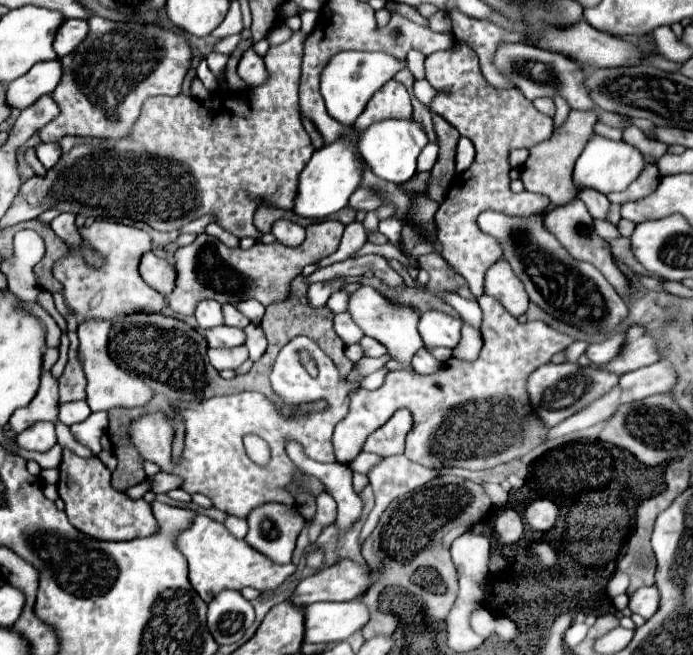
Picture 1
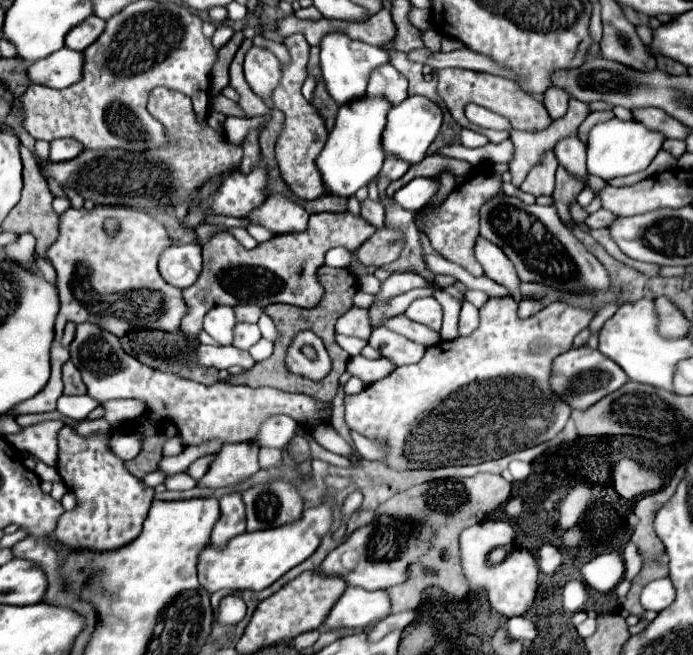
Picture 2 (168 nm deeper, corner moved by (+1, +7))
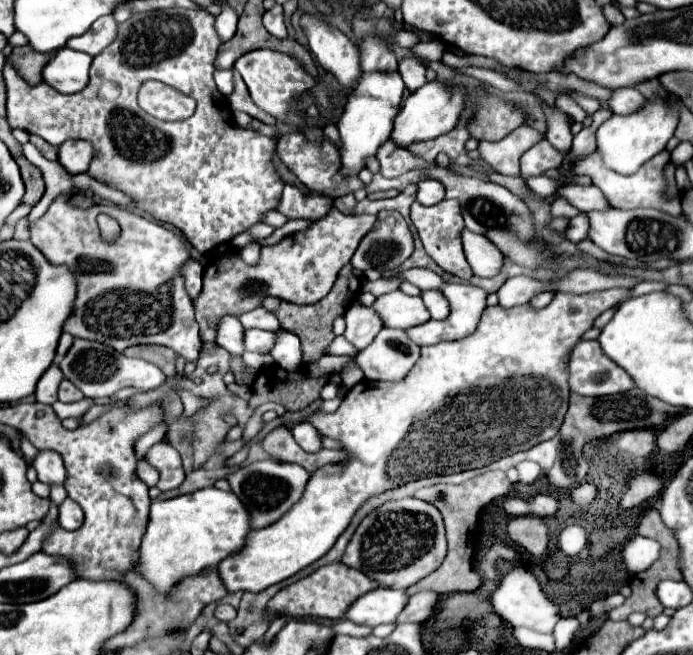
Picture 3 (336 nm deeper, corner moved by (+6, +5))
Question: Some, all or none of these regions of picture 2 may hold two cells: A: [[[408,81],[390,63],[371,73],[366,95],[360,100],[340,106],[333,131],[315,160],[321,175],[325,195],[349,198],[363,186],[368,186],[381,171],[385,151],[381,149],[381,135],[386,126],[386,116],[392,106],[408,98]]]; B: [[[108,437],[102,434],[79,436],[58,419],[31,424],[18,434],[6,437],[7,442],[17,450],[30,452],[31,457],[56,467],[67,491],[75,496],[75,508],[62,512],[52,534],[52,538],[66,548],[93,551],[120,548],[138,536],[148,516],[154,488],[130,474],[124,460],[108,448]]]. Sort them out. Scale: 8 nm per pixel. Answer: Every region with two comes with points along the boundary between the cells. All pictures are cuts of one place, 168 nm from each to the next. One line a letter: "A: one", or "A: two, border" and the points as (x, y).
A: two, border (366, 95), (384, 97), (392, 105)
B: two, border (64, 425), (57, 432), (56, 466)

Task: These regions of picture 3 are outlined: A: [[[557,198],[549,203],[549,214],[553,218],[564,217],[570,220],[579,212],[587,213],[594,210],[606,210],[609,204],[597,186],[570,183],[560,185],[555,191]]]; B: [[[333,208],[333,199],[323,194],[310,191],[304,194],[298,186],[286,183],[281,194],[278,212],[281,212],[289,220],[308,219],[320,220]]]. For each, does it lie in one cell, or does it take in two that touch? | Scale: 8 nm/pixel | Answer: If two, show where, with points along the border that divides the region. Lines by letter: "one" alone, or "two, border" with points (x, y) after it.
A: two, border (557, 197), (563, 197), (579, 211)
B: one

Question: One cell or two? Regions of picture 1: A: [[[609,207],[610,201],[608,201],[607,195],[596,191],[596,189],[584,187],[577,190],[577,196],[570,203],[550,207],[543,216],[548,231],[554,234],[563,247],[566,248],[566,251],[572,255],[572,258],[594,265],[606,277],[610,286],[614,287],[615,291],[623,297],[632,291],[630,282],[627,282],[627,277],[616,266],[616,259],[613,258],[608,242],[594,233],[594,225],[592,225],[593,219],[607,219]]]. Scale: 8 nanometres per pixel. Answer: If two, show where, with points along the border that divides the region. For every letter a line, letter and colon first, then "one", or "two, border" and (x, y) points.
A: two, border (577, 195), (585, 207), (593, 218)

